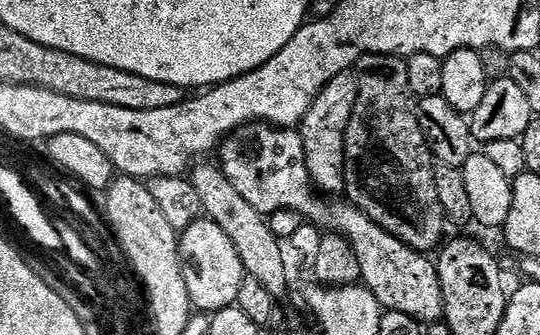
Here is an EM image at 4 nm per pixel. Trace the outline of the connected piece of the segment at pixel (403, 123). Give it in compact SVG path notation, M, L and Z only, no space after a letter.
M366 54L357 59L355 75L357 77L357 97L355 98L355 106L351 114L351 122L347 122L347 130L345 131L344 195L347 197L349 203L354 204L363 214L367 214L367 218L371 222L383 226L383 230L387 230L387 234L399 238L399 242L411 246L416 252L432 253L432 248L434 250L440 249L443 241L446 239L445 228L447 229L447 221L443 214L443 206L439 206L439 194L435 191L435 161L433 159L433 152L429 148L427 138L419 126L419 118L417 117L419 100L418 97L413 95L411 82L407 82L407 66L405 65L405 60L399 56L371 56Z

